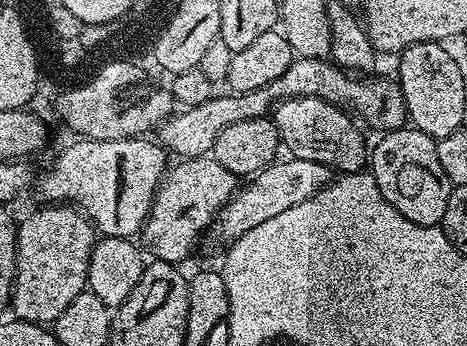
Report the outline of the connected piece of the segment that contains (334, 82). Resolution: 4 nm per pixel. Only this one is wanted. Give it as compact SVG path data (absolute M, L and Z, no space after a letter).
M295 58L288 69L284 69L284 77L276 77L276 81L260 89L225 93L226 95L218 93L214 98L204 101L204 105L188 107L170 115L158 124L156 139L171 156L178 155L174 157L179 160L201 159L213 152L216 137L220 137L220 133L228 129L228 125L236 125L236 121L252 121L269 116L281 100L313 95L353 113L363 124L366 122L368 126L375 127L378 133L394 131L403 126L407 118L402 88L393 78L370 78L374 77L359 77L326 59Z

